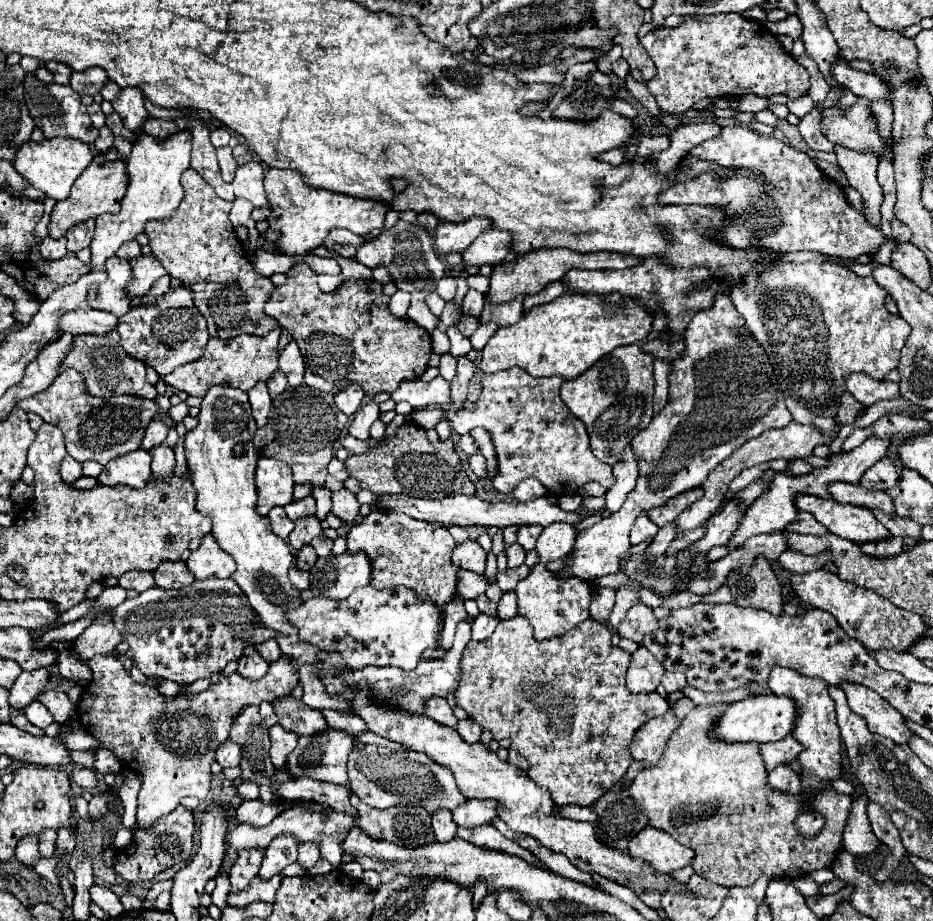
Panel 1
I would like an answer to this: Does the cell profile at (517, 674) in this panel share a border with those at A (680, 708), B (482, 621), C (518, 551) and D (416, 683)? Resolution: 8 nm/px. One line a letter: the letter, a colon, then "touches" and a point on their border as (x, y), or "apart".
A: touches (639, 728)
B: touches (489, 635)
C: apart
D: touches (459, 666)

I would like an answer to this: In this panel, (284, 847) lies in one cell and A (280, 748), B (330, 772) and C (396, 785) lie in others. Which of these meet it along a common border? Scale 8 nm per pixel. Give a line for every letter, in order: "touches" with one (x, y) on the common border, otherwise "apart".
A: apart
B: apart
C: apart

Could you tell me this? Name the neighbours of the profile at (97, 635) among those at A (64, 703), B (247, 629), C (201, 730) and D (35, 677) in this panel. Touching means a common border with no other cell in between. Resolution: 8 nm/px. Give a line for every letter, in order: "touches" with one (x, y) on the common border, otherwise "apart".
A: apart
B: touches (115, 625)
C: touches (104, 654)
D: apart

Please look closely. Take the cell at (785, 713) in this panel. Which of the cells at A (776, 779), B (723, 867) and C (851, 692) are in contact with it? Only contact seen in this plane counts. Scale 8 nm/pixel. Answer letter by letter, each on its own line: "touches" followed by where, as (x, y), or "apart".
A: apart
B: touches (726, 740)
C: apart

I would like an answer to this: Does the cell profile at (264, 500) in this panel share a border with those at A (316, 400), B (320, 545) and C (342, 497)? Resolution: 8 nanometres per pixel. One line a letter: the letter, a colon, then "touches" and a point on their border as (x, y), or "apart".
A: touches (284, 463)
B: apart
C: apart

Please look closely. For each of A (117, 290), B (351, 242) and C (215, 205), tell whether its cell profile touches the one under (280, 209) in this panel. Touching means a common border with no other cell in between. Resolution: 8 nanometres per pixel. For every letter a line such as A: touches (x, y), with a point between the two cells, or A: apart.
A: apart
B: touches (347, 230)
C: apart

